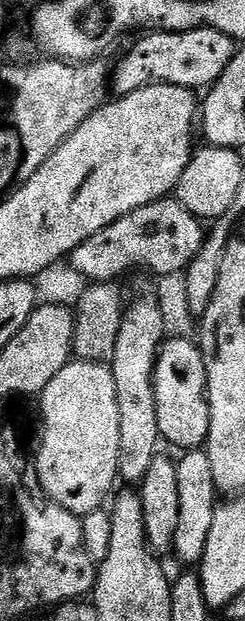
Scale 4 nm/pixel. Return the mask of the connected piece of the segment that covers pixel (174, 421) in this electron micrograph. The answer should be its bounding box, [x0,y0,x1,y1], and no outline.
[155,336,209,451]

